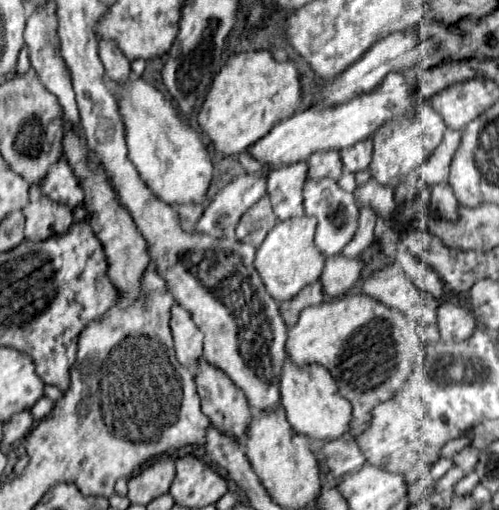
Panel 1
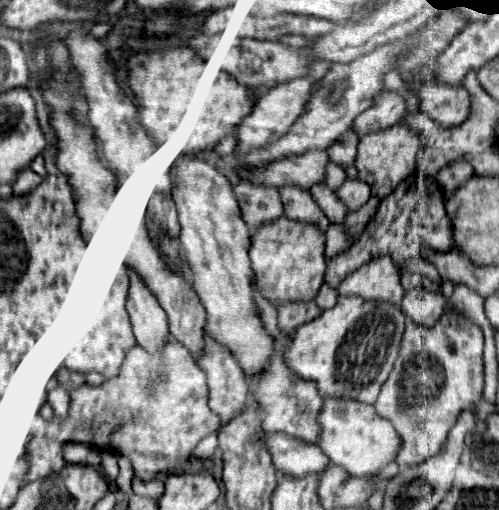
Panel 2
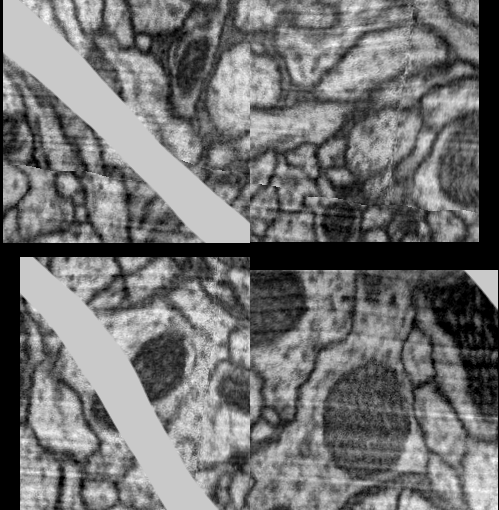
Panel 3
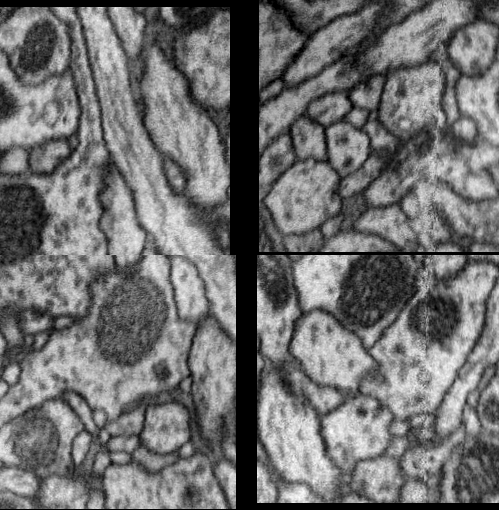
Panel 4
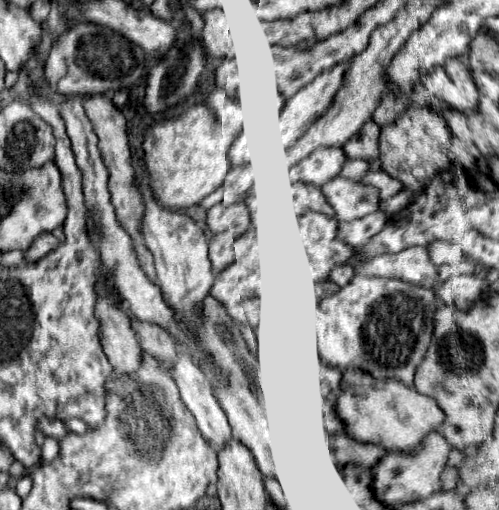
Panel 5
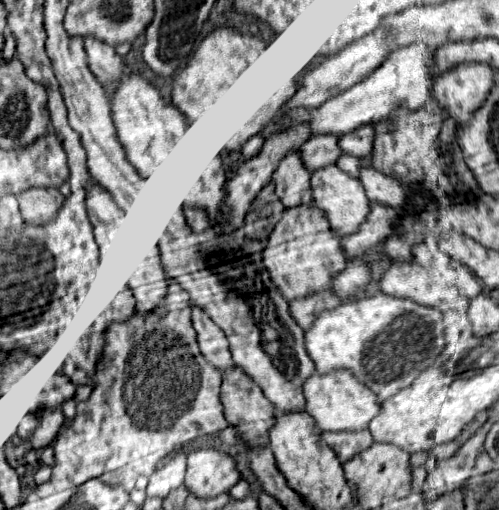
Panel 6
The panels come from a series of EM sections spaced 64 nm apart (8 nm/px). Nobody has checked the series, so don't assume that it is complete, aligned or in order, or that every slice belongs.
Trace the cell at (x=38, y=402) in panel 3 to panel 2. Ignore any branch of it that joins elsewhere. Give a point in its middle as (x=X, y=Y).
(x=349, y=431)

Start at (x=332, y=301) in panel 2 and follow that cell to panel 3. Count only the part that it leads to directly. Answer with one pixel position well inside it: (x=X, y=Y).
(x=142, y=285)

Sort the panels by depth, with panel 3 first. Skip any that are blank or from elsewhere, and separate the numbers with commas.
3, 1, 6, 4, 5, 2

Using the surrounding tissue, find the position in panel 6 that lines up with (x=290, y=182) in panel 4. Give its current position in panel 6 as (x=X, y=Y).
(x=281, y=236)

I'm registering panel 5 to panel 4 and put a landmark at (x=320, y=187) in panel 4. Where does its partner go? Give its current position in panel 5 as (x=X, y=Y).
(x=325, y=237)

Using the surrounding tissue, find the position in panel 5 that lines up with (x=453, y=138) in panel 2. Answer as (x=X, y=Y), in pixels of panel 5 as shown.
(x=473, y=124)

